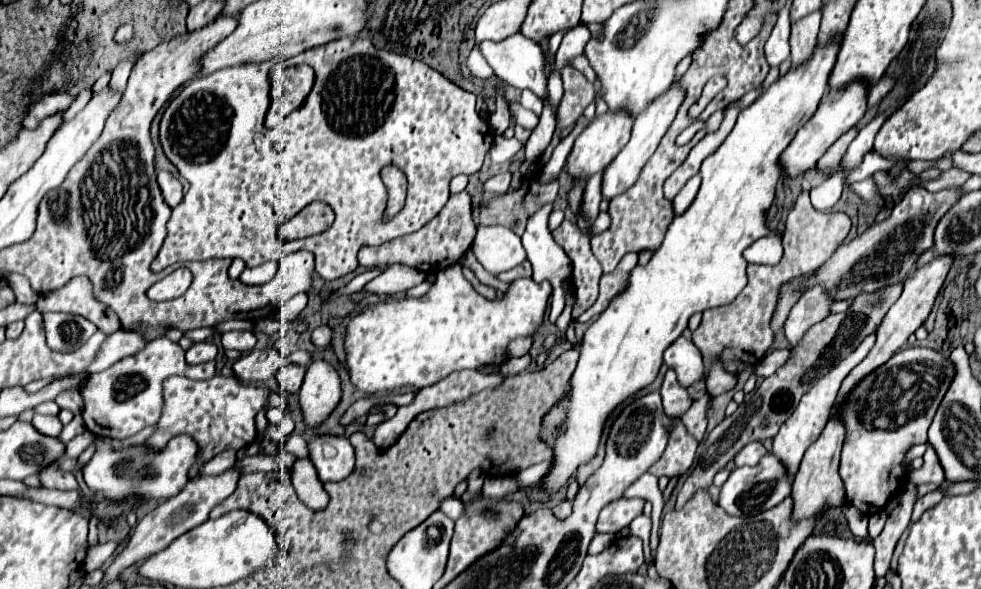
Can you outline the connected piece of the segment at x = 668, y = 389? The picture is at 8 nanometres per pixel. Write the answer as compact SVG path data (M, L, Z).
M673 369L665 373L663 385L661 385L661 397L663 397L663 409L669 417L681 417L687 411L687 407L691 407L689 393L683 385L679 385Z

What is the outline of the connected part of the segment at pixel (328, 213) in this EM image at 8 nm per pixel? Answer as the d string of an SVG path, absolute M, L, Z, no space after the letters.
M311 203L301 213L297 213L293 219L283 223L277 229L279 239L303 239L323 233L333 225L333 209L325 203Z

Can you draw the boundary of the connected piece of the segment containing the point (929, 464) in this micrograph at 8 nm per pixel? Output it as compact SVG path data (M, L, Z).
M927 447L925 455L923 455L923 467L917 469L917 471L911 471L909 473L909 481L915 483L915 485L921 485L921 483L941 485L945 481L943 469L939 467L939 459L937 459L933 447Z

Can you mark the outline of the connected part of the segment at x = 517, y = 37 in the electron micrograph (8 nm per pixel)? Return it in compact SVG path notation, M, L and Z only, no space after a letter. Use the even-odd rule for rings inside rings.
M515 33L507 37L505 41L493 43L493 41L483 41L481 43L481 53L485 55L487 63L495 71L499 79L503 79L507 85L515 89L529 89L533 91L541 101L547 101L547 75L545 75L545 55L539 43L527 39L521 33Z

